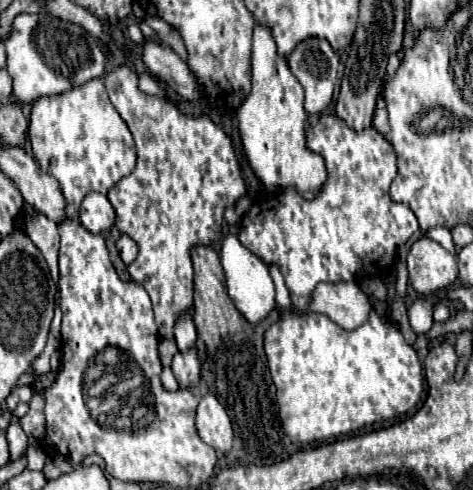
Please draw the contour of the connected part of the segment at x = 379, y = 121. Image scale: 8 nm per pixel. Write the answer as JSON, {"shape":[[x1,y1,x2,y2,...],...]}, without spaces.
{"shape":[[379,96,377,100,377,112,373,118,373,128,379,128,379,132,383,132,383,138,387,140,387,132,389,132,389,122,387,122,387,112,385,112,385,102]]}

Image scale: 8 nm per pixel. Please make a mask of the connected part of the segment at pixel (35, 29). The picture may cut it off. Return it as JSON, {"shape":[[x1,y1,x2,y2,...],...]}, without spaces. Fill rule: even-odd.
{"shape":[[47,12,19,14,13,34,5,40,7,70,13,78,13,94,19,102,35,102,41,96,61,94,103,74,105,50,93,36,71,22,63,22]]}

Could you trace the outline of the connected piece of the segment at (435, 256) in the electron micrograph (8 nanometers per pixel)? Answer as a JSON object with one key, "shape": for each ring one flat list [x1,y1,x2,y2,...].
{"shape":[[421,236,407,256,409,280,419,294,431,294,451,286,457,278,455,258,435,240]]}

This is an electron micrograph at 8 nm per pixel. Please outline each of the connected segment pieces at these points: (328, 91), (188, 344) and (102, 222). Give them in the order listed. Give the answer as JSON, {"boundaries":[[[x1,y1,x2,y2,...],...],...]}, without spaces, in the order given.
{"boundaries":[[[309,38,291,52,287,64,305,90,305,112,323,112,331,102,339,66,339,56,331,44,327,40]],[[189,310,175,324,175,342,177,342,177,348,181,352,189,352,193,348,193,344,195,344,195,338,197,338,197,332,195,332,195,326,193,326,193,310]],[[89,192,83,198,83,204,79,208,79,220,89,232,103,234,113,226,115,210,109,204,107,196,103,196,99,192]]]}

